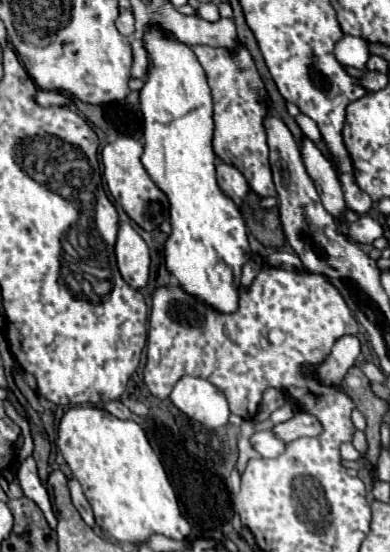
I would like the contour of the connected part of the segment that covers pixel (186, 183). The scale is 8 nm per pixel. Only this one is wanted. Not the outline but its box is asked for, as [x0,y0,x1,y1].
[139,25,251,313]

